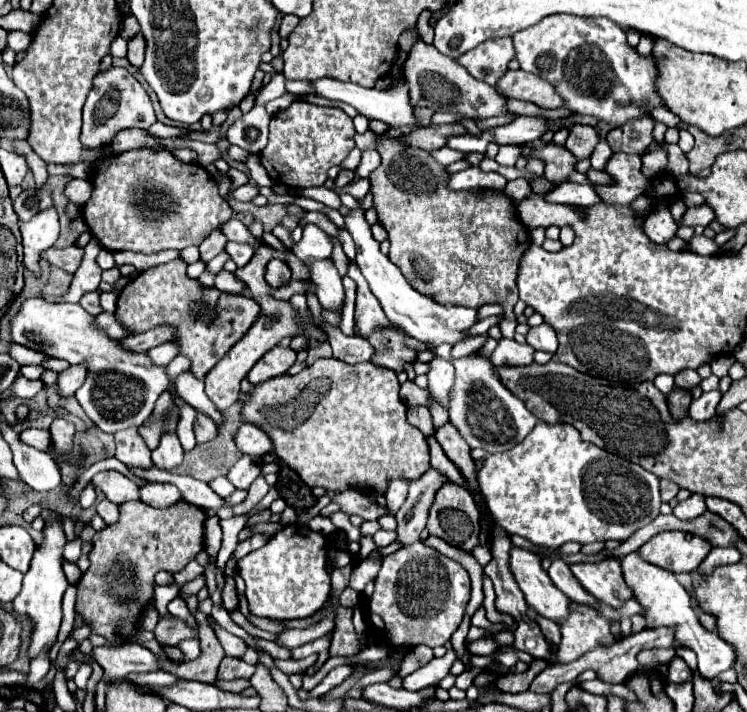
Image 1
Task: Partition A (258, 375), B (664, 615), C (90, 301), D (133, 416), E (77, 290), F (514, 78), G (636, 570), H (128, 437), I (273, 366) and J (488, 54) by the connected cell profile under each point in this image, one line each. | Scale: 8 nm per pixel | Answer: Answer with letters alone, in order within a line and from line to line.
A I
B G
C
D
E
F
H
J

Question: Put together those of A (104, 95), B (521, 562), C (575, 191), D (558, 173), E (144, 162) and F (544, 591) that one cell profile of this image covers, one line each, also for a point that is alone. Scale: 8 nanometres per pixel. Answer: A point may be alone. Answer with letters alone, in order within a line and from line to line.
A
B F
C
D
E

